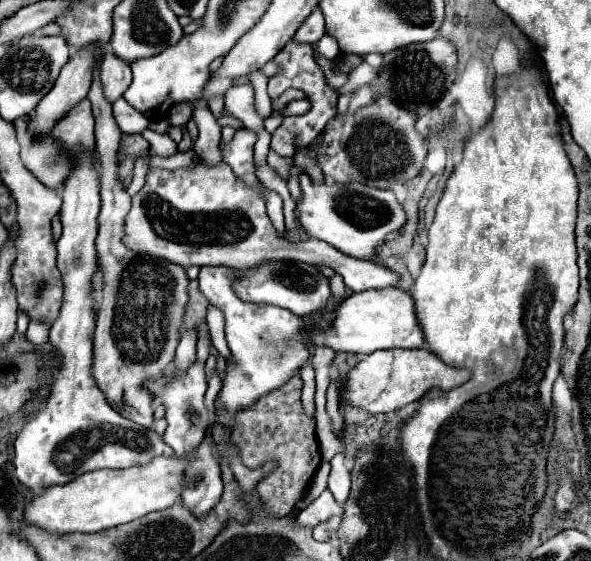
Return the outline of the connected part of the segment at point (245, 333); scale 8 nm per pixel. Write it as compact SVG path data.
M201 267L199 287L211 305L219 307L225 315L225 339L231 351L231 361L225 367L225 379L215 399L215 423L231 425L235 415L259 401L259 397L283 387L311 357L311 339L307 323L287 309L249 303L239 299L233 289L237 271L227 267Z

